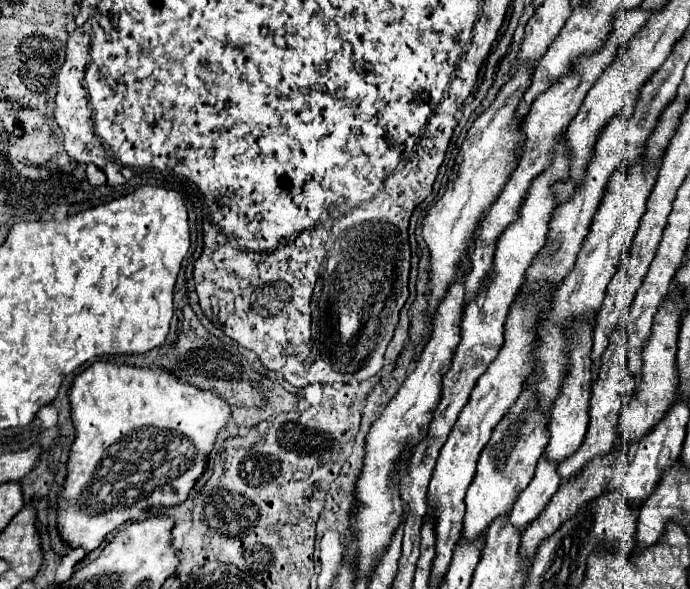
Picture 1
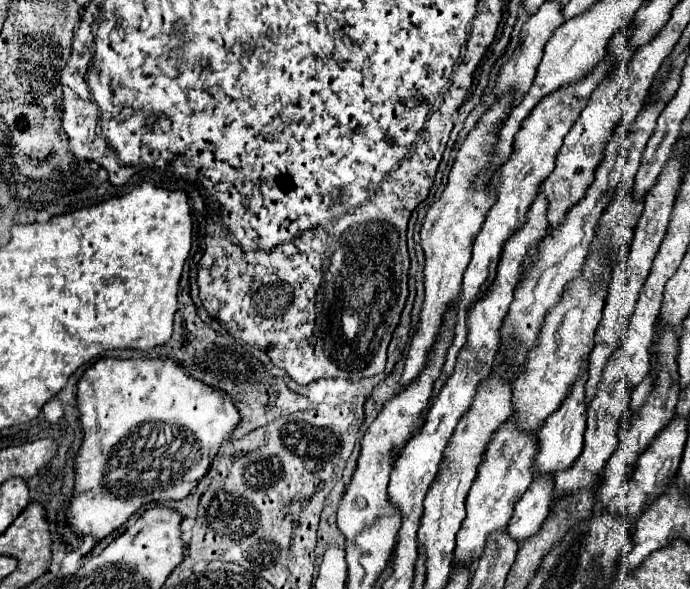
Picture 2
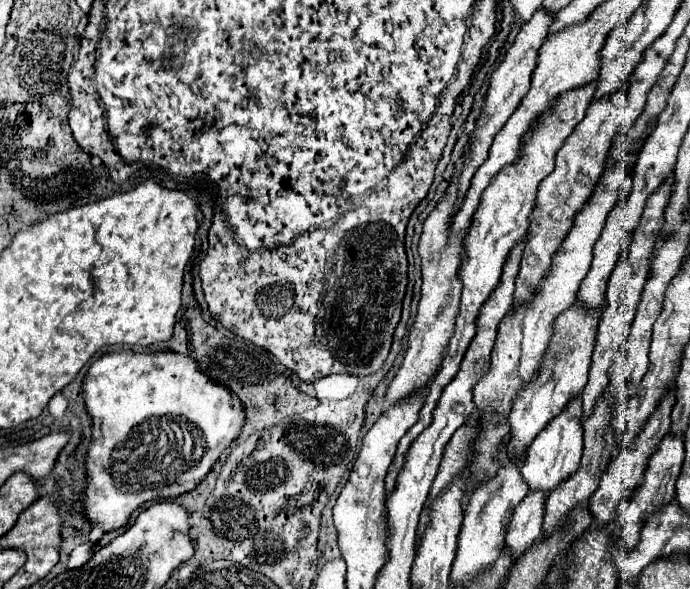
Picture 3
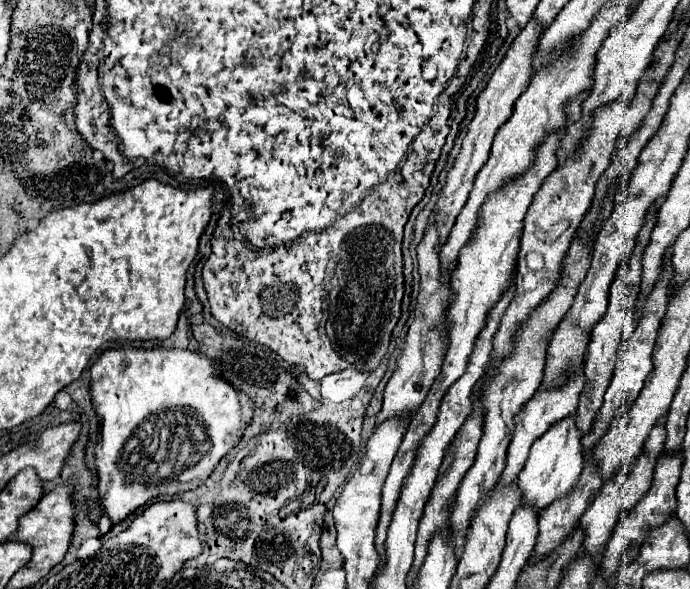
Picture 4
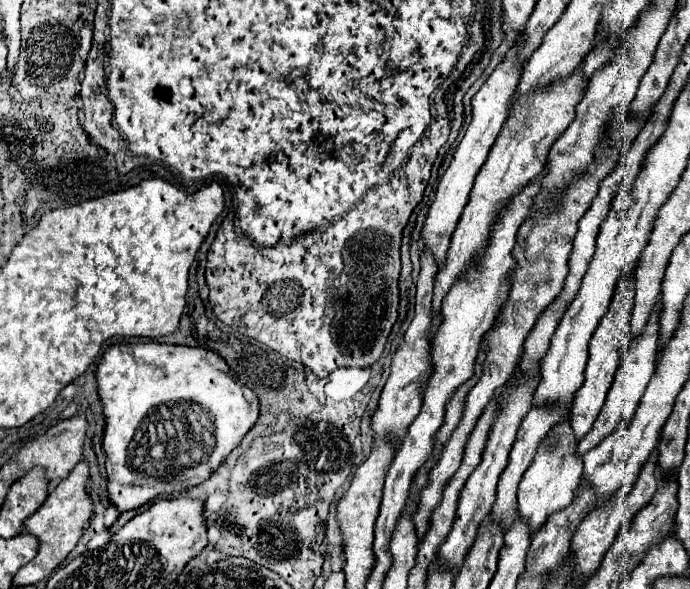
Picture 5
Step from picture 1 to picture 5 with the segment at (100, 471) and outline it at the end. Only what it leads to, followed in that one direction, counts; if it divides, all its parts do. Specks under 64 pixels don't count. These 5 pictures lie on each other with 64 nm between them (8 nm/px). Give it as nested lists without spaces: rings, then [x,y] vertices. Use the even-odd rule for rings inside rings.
[[[158,342],[114,344],[104,352],[96,380],[106,416],[104,452],[108,496],[120,512],[140,508],[158,494],[176,494],[202,484],[242,442],[260,416],[256,392],[232,374],[224,358],[204,346]]]

